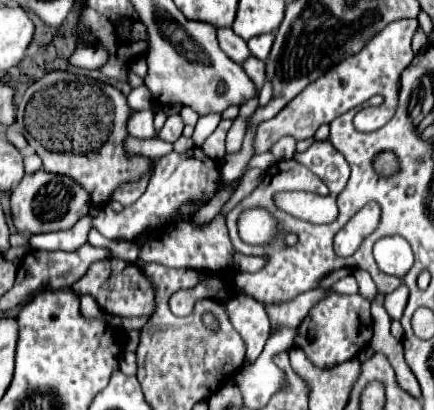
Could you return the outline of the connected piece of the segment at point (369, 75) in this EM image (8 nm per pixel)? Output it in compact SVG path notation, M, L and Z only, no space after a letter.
M418 19L394 21L384 31L380 31L376 37L372 37L364 45L362 51L346 57L344 61L340 61L338 65L328 69L322 77L312 81L308 85L308 89L304 89L298 97L294 97L276 117L258 125L256 135L254 135L254 155L270 151L272 145L280 137L286 137L286 135L292 135L296 141L314 137L314 133L320 125L332 123L338 115L368 101L374 95L384 95L384 99L388 103L390 117L392 117L394 109L396 109L396 101L398 101L400 73L414 59L414 51L410 47L410 43L412 43L416 27L418 27Z

